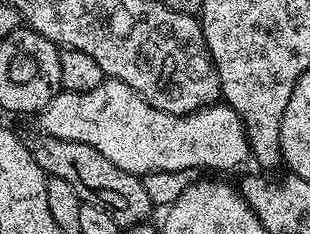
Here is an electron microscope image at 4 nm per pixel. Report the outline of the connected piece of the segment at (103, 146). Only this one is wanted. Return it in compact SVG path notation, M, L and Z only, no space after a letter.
M106 79L94 91L66 93L61 91L45 109L38 114L39 128L58 139L66 139L74 143L86 143L94 147L114 167L122 167L122 171L130 171L137 175L154 171L178 171L187 174L187 169L236 169L245 160L249 160L248 136L244 130L244 122L229 105L217 103L208 105L193 113L167 113L154 107L138 91L134 91L126 83Z

